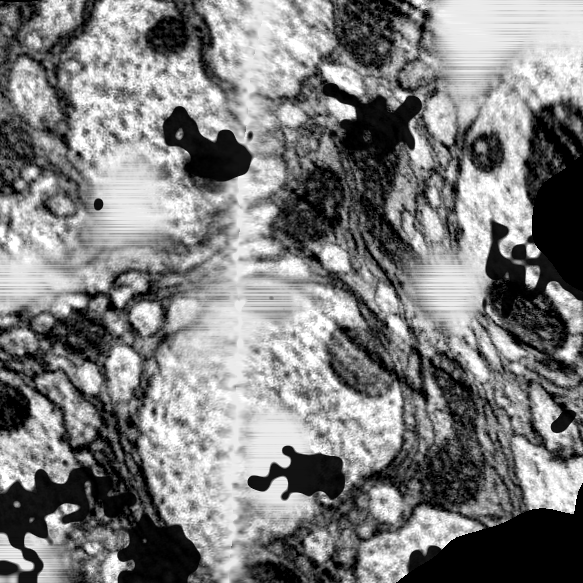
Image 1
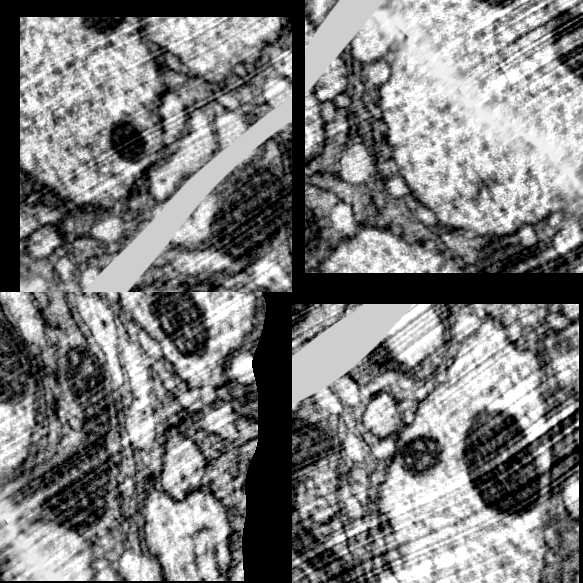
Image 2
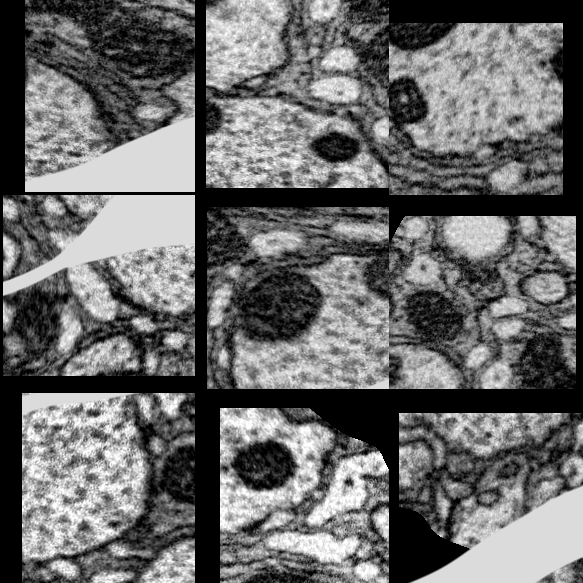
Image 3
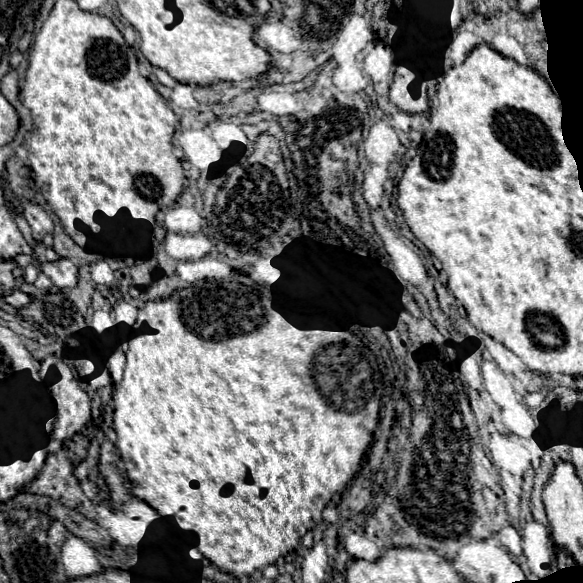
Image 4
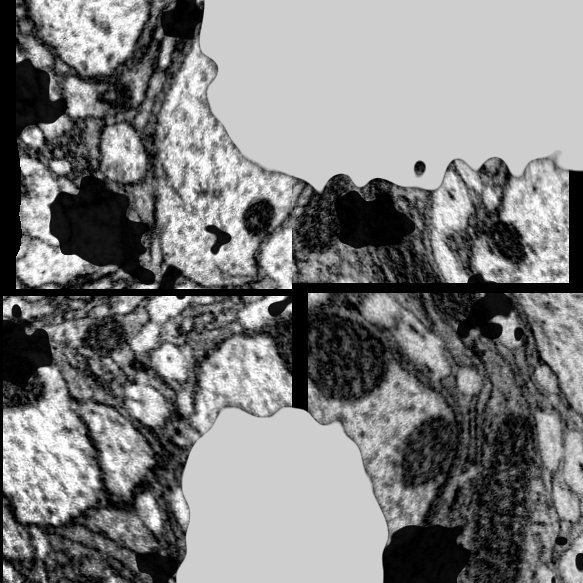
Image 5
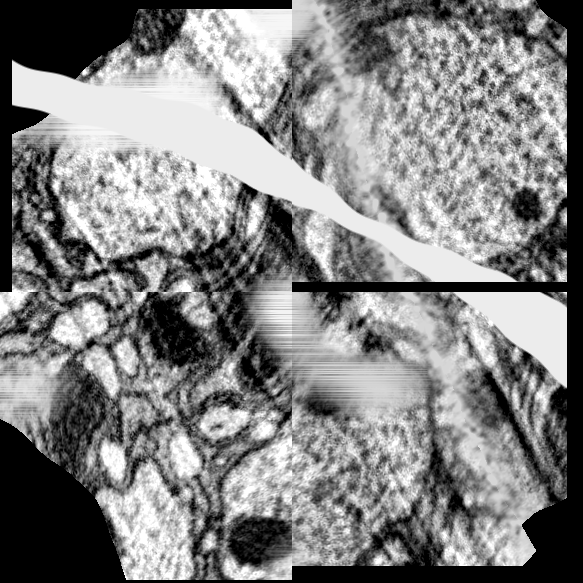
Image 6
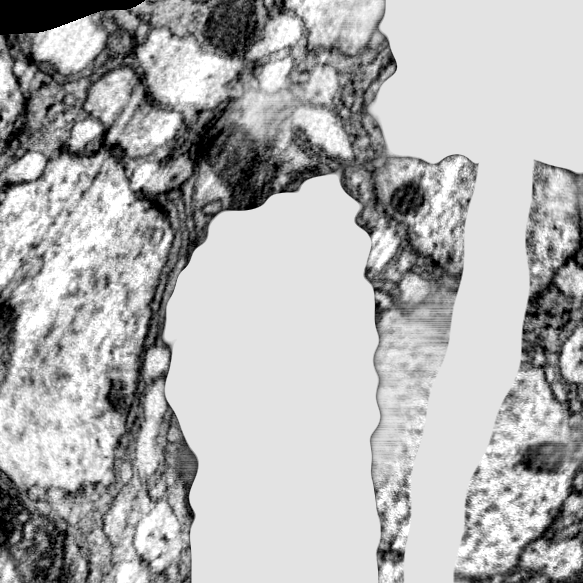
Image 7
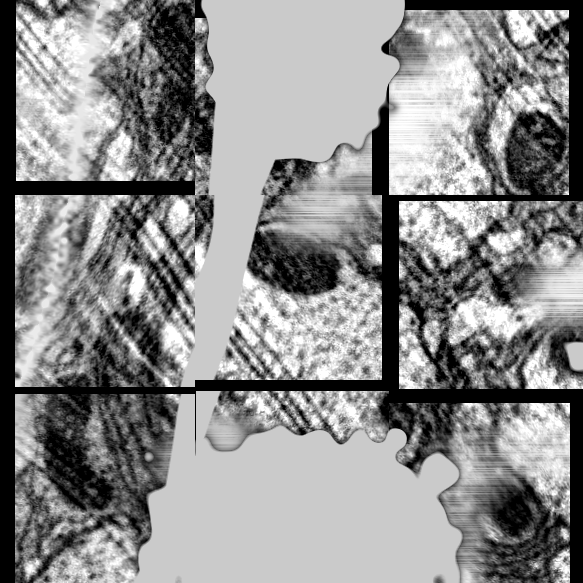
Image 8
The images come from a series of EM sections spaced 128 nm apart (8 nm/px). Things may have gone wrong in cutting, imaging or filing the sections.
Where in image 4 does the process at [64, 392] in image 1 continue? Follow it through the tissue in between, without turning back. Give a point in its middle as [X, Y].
[74, 406]

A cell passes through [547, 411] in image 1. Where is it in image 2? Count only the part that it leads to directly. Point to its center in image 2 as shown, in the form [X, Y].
[184, 467]

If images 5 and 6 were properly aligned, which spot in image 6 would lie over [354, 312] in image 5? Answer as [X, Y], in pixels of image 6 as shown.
[343, 266]

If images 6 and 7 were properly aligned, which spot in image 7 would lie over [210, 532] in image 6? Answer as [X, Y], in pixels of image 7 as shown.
[381, 48]

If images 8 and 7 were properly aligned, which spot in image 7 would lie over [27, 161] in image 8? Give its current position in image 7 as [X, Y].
[72, 315]

